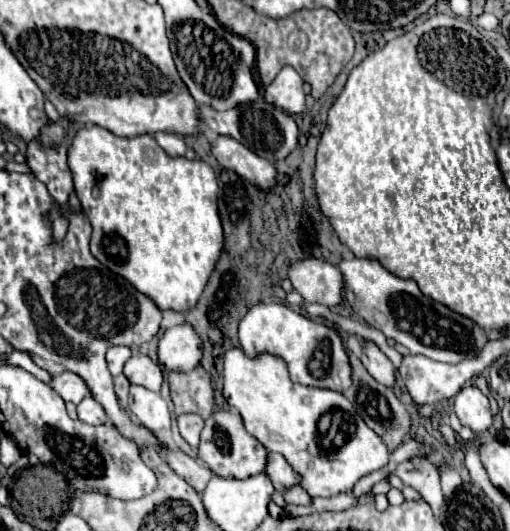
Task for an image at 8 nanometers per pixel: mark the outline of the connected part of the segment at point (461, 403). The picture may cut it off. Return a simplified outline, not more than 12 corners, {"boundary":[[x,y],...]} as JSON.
{"boundary":[[466,384],[454,402],[462,426],[476,434],[492,426],[488,398]]}

